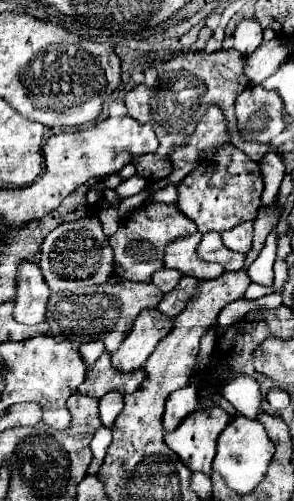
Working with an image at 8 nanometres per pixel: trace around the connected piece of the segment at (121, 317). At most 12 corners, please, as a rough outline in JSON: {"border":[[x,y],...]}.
{"border":[[114,274],[92,294],[52,294],[46,322],[74,346],[116,352],[164,294]]}

